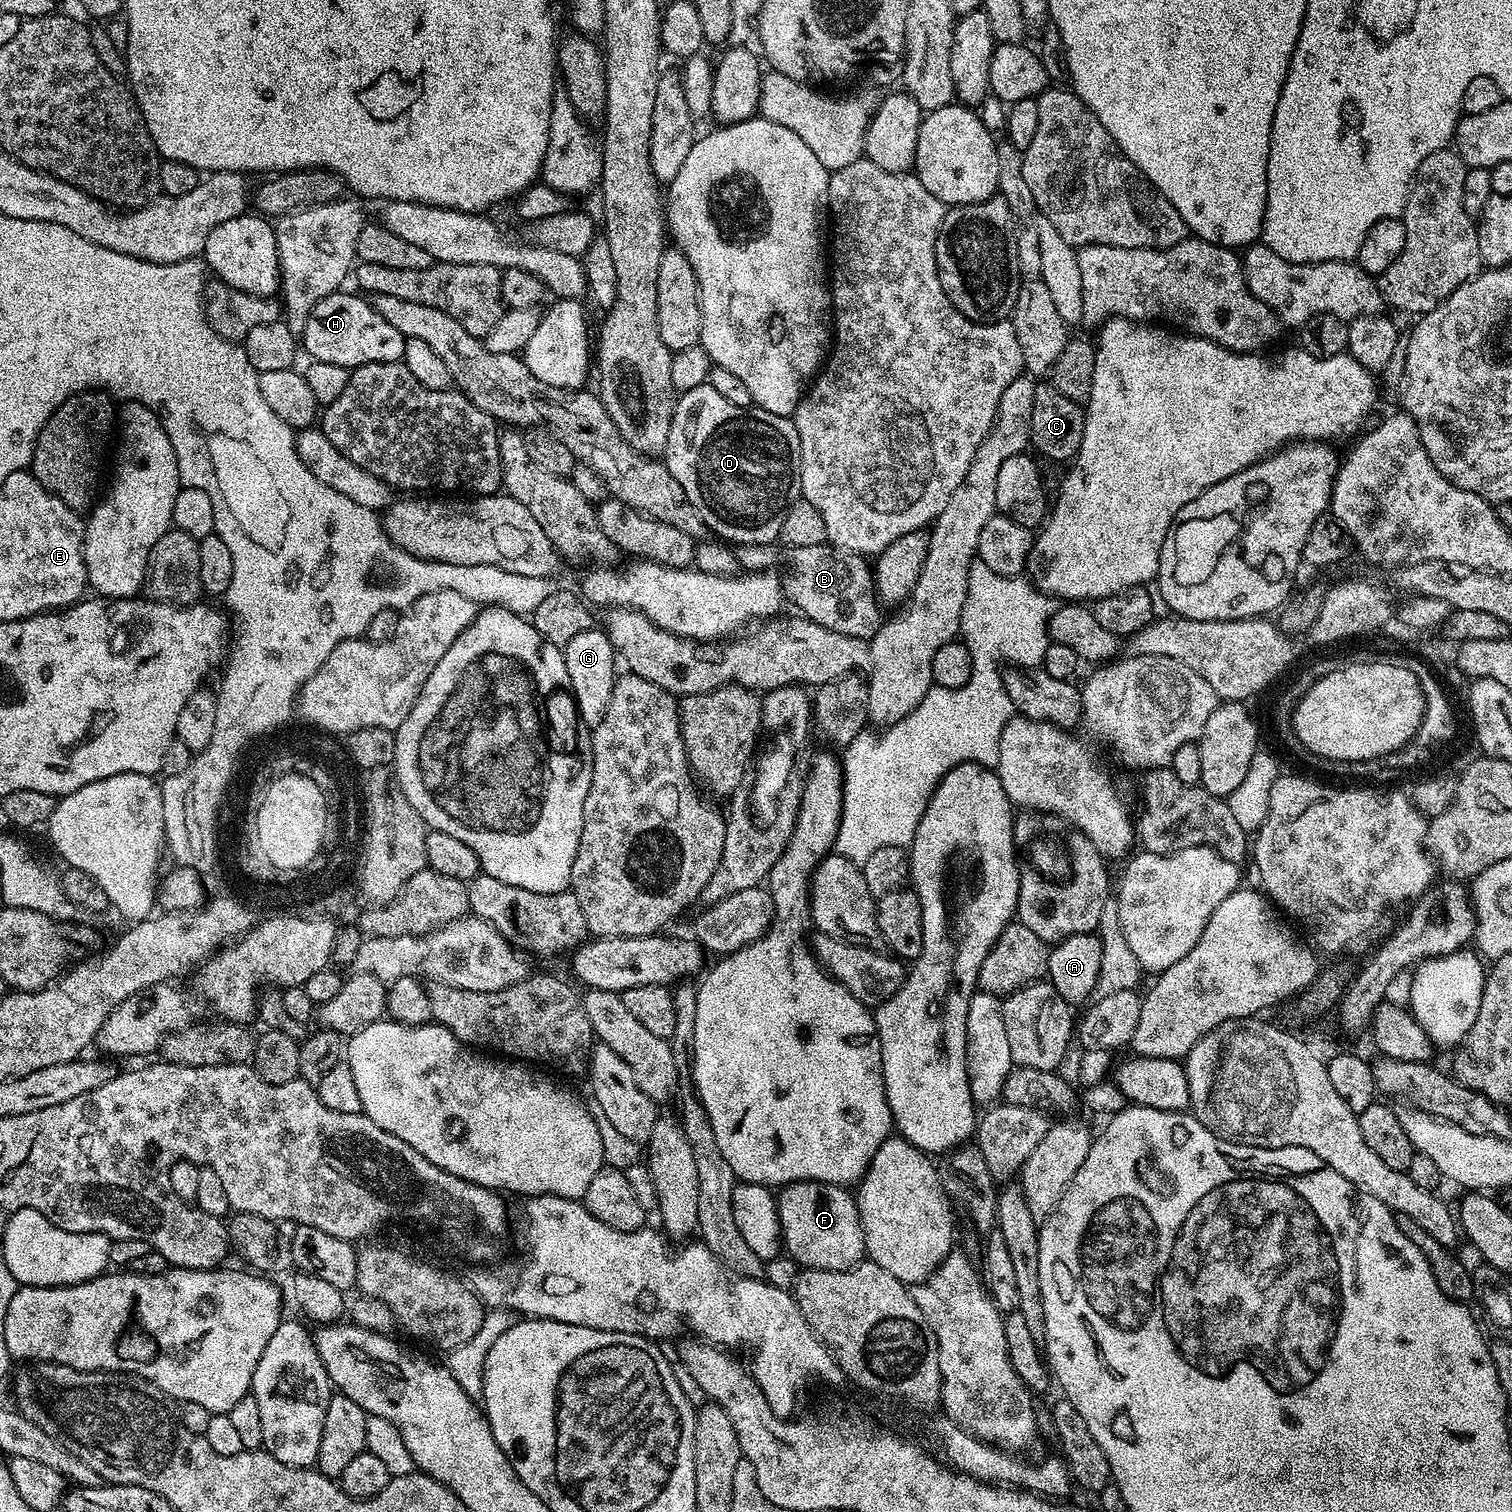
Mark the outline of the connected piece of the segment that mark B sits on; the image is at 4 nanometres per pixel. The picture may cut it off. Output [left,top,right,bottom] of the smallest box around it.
[782,542,882,641]

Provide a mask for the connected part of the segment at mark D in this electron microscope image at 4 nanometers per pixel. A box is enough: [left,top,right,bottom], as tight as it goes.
[662,384,800,546]

